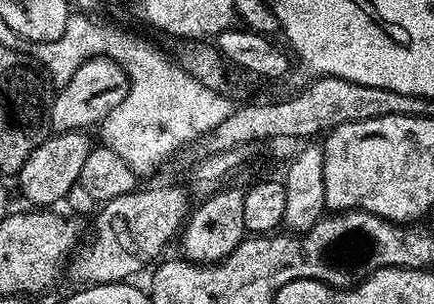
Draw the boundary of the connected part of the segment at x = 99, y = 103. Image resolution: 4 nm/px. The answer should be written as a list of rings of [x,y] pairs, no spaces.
[[[89,59],[72,75],[72,81],[57,88],[54,103],[50,106],[50,126],[55,132],[80,131],[101,124],[102,120],[124,101],[130,82],[126,70],[111,59]]]

